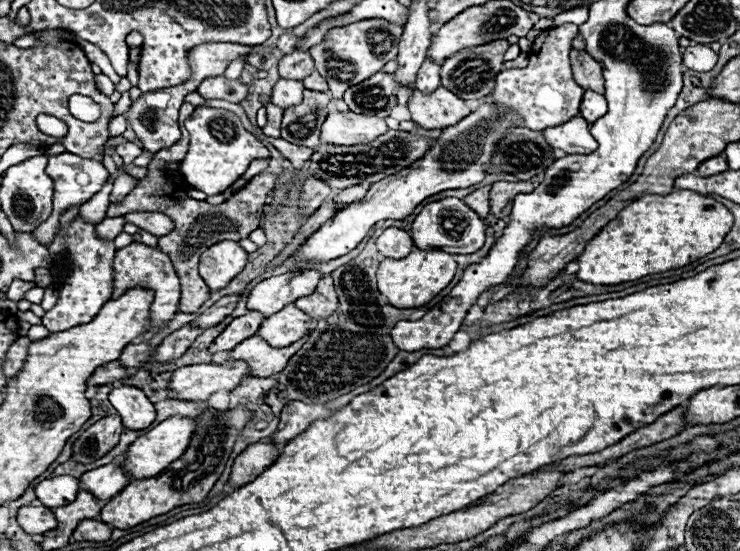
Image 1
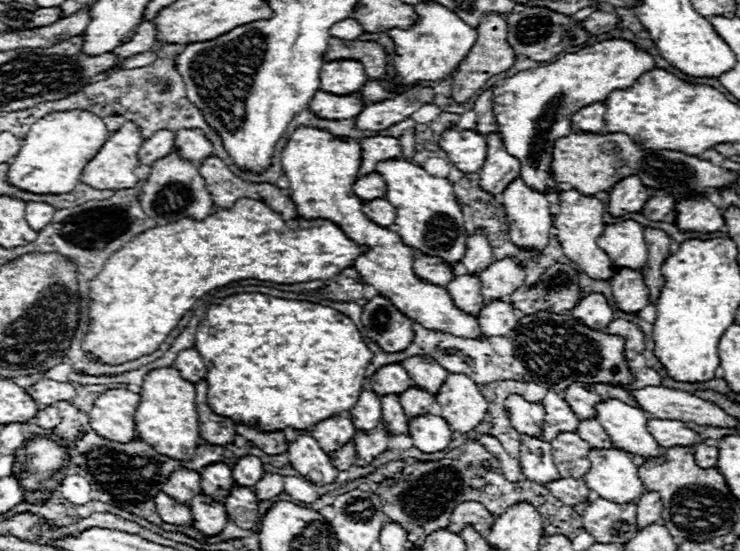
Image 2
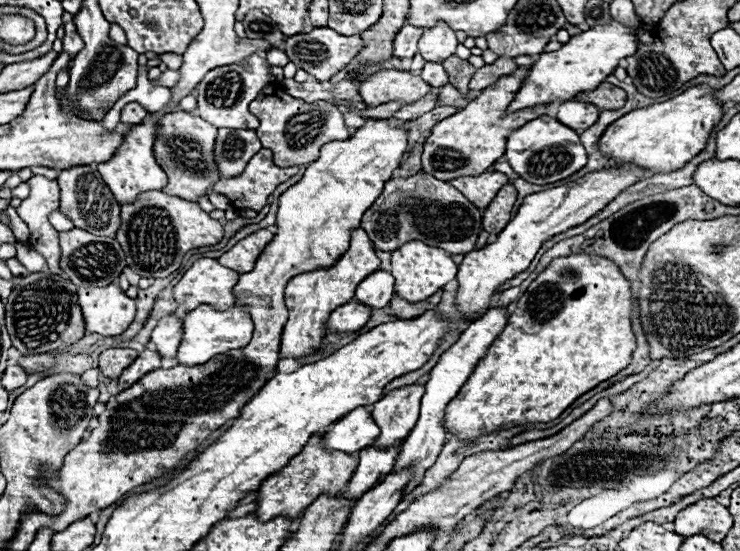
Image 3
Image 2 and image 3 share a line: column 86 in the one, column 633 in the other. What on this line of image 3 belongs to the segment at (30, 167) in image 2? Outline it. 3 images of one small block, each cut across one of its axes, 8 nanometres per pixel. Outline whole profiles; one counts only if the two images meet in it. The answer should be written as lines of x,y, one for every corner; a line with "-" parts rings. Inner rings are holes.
698,84
672,100
638,108
618,118
608,126
598,144
602,152
610,152
610,160
614,162
638,164
642,168
650,168
654,174
670,172
674,168
682,168
682,164
706,148
706,142
722,116
724,108
716,98
716,90
708,84

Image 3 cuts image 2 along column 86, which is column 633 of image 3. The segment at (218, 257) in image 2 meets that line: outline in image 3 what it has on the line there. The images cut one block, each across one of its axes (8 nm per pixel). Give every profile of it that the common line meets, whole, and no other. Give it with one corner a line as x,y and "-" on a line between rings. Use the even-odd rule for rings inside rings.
570,254
554,258
544,272
516,300
516,308
506,328
490,344
486,356
460,388
460,394
448,404
444,428
462,440
504,430
514,424
550,422
558,418
576,398
616,376
630,364
636,348
632,332
632,290
630,280
608,258
596,254

